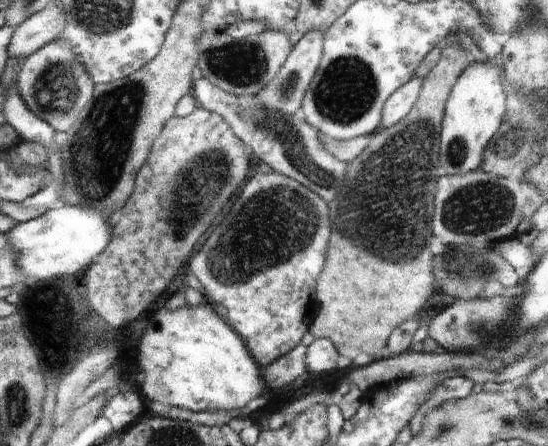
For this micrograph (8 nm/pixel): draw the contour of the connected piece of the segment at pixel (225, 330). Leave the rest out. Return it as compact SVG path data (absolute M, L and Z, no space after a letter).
M207 300L175 311L157 311L139 345L139 363L131 367L134 375L140 371L145 374L144 381L138 387L146 401L194 412L239 411L250 404L258 403L261 392L266 388L262 368L251 357L246 343L227 321L221 319L215 312L214 305Z

